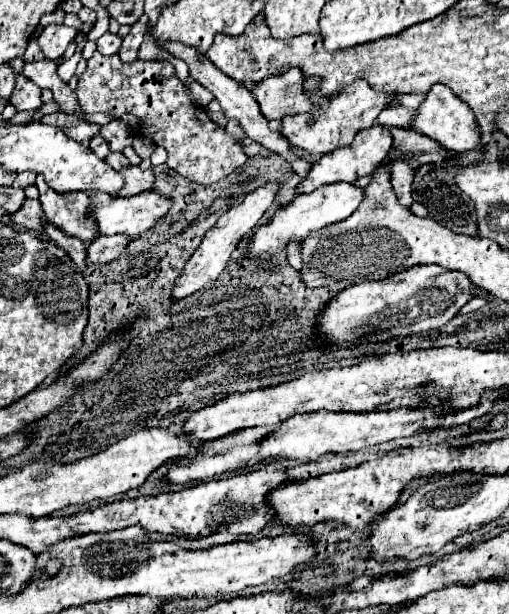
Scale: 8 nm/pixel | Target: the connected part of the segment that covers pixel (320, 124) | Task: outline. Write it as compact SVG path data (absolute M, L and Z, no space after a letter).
M308 77L303 83L303 91L310 102L314 102L318 108L314 112L308 114L298 114L298 116L286 116L282 120L282 128L280 134L292 144L298 146L310 154L322 156L326 152L332 152L334 148L340 146L350 146L354 136L362 130L362 128L370 128L376 120L376 116L380 114L380 110L386 104L386 96L380 92L374 92L370 84L366 82L358 82L354 86L350 86L346 92L328 96L328 98L320 98L315 96L312 92L319 89L320 78Z

